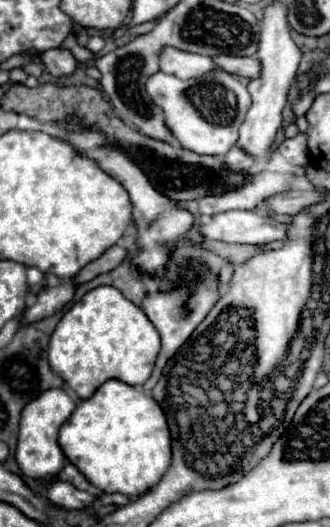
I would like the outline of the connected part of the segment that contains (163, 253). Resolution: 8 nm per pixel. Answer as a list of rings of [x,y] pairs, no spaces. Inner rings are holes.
[[[85,131],[85,133],[69,133],[69,141],[71,145],[85,153],[87,157],[95,159],[103,171],[107,175],[111,175],[117,183],[121,183],[125,187],[125,191],[129,193],[131,205],[133,205],[133,219],[137,225],[137,243],[141,247],[141,253],[137,257],[133,257],[133,263],[143,271],[143,273],[153,273],[153,275],[161,275],[165,271],[167,259],[169,259],[169,251],[171,251],[171,243],[177,241],[185,231],[191,229],[193,225],[193,215],[189,211],[177,209],[175,203],[171,199],[167,199],[165,195],[157,193],[147,175],[119,149],[113,149],[105,143],[103,135],[97,131]]]

